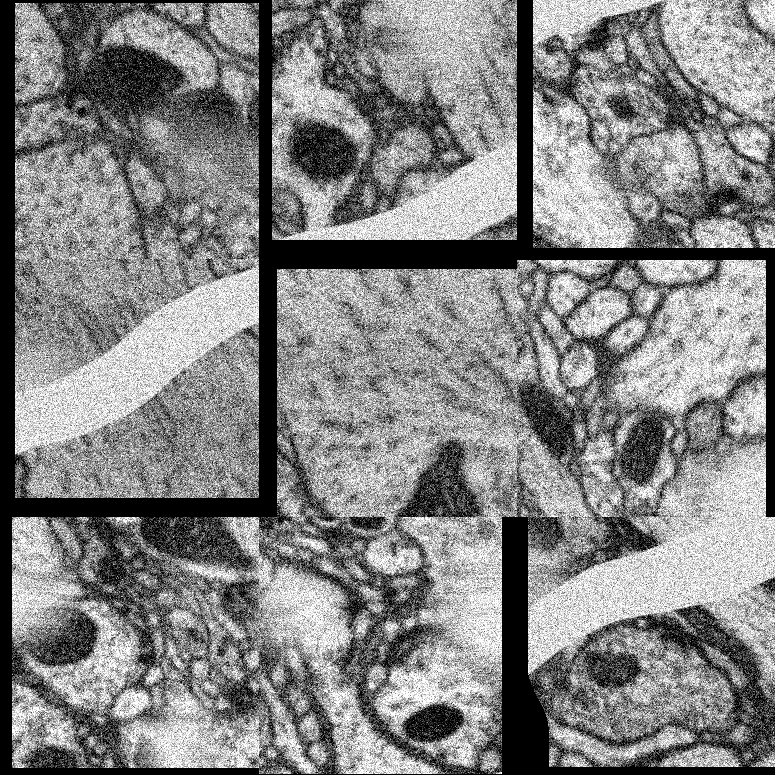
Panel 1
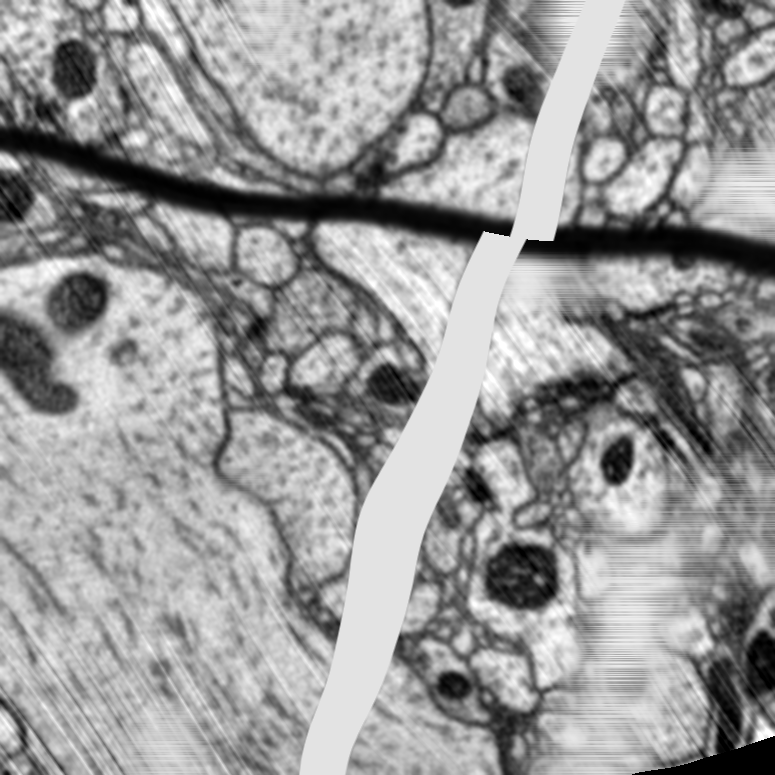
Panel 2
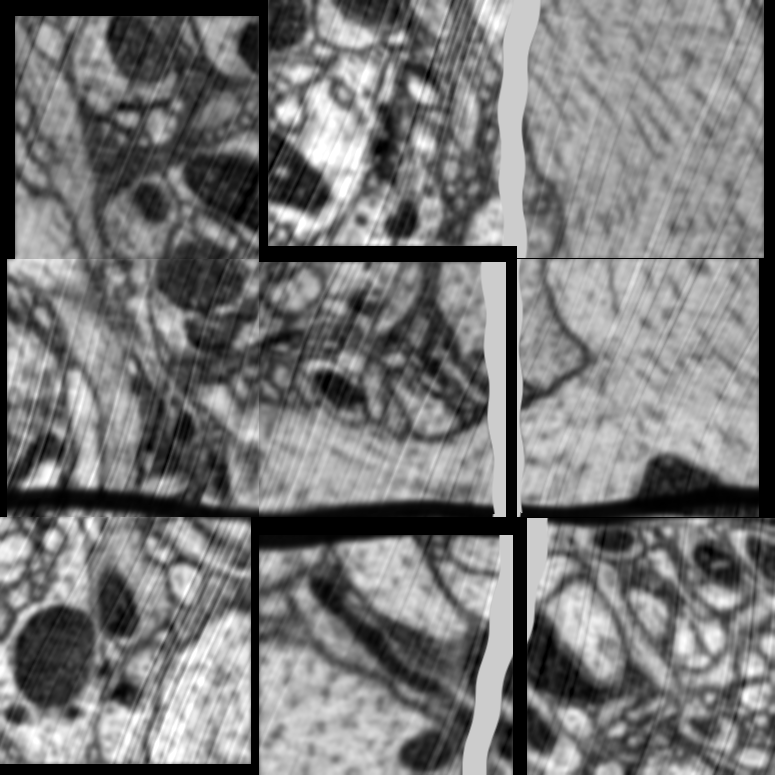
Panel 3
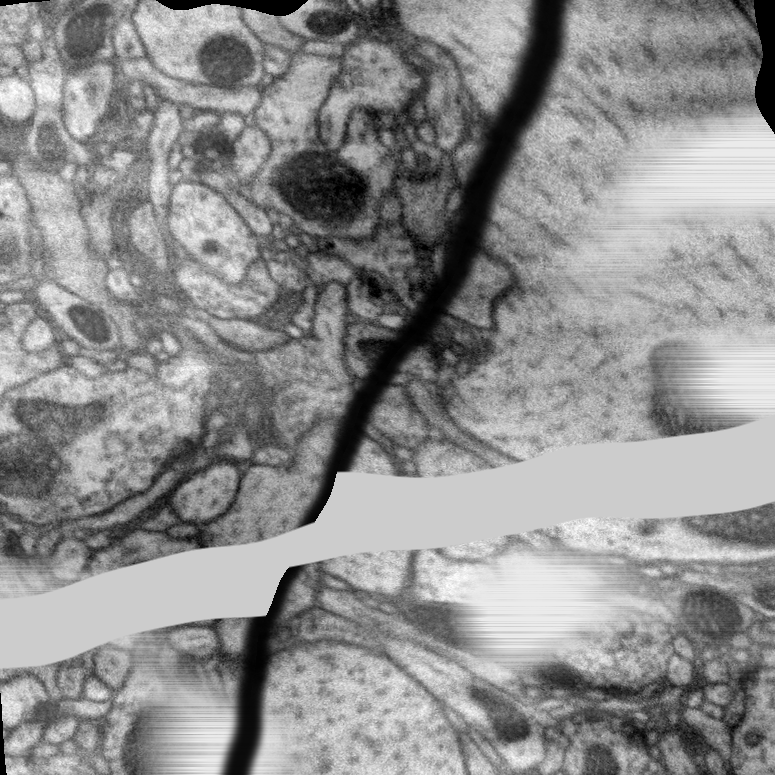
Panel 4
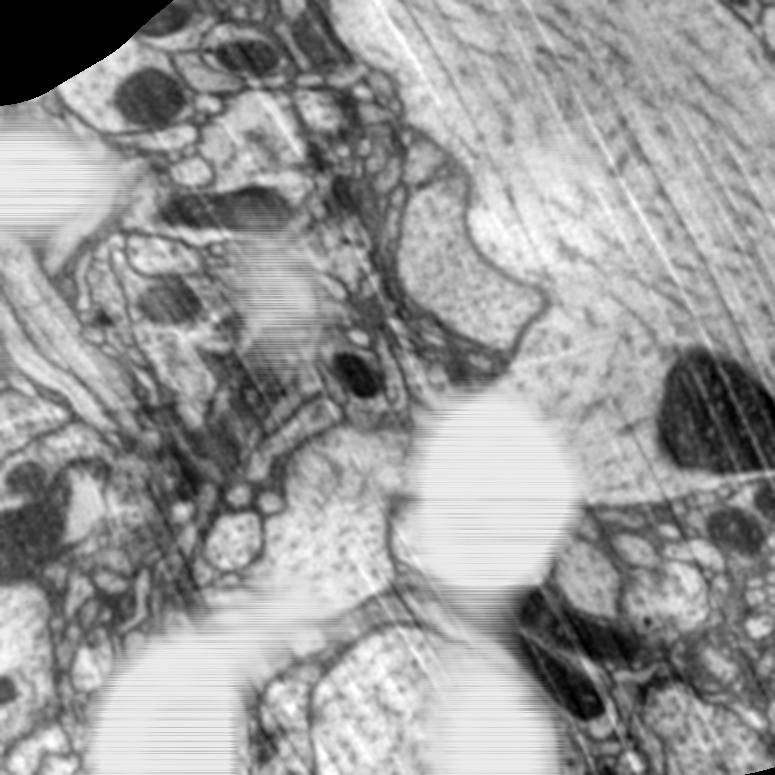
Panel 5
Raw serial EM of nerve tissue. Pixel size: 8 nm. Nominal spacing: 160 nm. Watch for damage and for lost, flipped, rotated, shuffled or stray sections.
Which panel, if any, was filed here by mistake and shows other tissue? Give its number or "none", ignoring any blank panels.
none

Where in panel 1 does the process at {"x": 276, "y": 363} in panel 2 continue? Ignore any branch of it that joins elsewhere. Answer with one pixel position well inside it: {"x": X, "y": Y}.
{"x": 752, "y": 140}

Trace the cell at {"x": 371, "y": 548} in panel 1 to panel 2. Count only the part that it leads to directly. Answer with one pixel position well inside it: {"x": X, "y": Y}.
{"x": 690, "y": 631}

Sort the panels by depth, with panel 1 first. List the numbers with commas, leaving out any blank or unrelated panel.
1, 2, 4, 5, 3

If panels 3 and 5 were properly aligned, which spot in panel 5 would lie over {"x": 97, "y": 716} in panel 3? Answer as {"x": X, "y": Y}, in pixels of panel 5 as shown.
{"x": 257, "y": 774}

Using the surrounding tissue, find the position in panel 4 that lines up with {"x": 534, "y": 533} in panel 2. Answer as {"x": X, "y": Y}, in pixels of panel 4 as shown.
{"x": 313, "y": 227}

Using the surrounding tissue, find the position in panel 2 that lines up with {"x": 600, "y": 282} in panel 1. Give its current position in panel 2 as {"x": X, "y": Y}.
{"x": 660, "y": 214}

